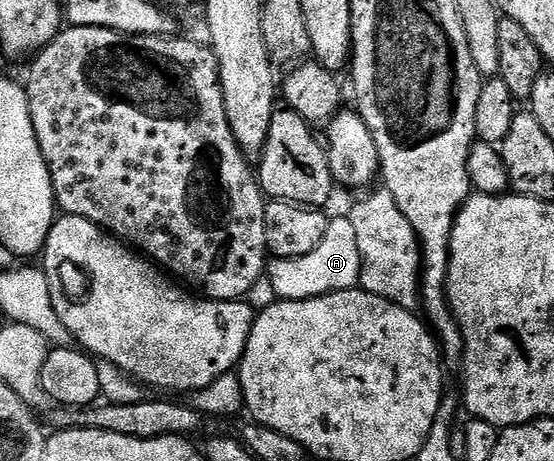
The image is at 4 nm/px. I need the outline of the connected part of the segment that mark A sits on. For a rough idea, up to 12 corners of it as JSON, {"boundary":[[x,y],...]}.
{"boundary":[[346,214],[304,258],[271,259],[278,300],[359,287],[360,247]]}

